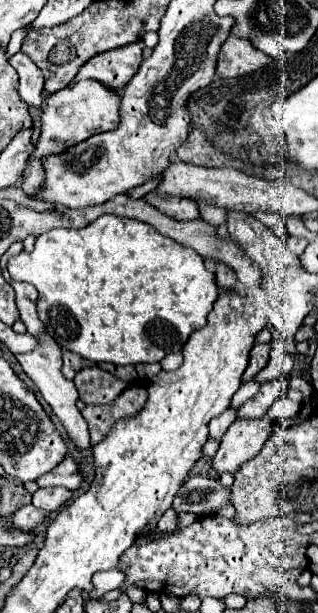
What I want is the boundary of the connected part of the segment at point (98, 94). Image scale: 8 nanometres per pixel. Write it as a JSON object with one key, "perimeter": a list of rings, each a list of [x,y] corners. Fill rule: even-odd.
{"perimeter":[[[81,80],[81,82],[75,82],[75,84],[67,86],[65,90],[59,90],[55,94],[51,94],[51,98],[47,100],[47,106],[43,110],[43,116],[41,116],[39,144],[37,144],[33,156],[29,158],[27,176],[25,176],[23,186],[21,186],[23,192],[33,194],[43,180],[43,172],[39,172],[39,158],[41,156],[53,154],[53,152],[63,152],[65,148],[69,148],[73,144],[79,144],[93,134],[115,130],[117,124],[119,124],[121,98],[123,98],[121,90],[111,90],[99,80]],[[55,142],[61,142],[61,148]]]}

